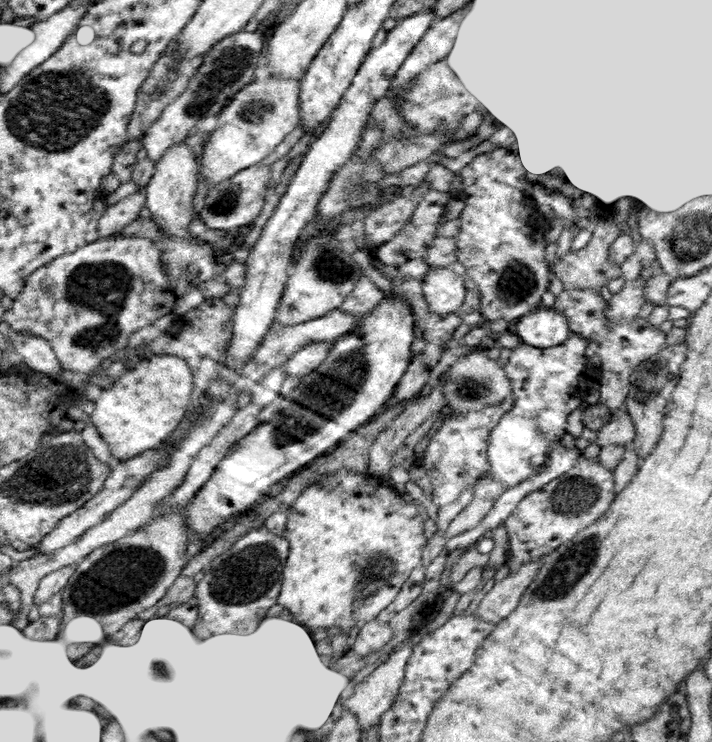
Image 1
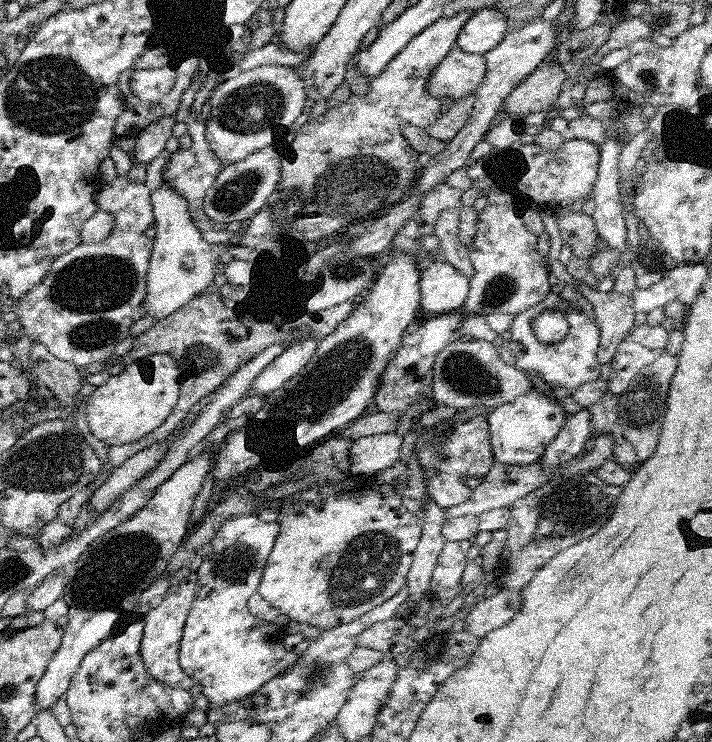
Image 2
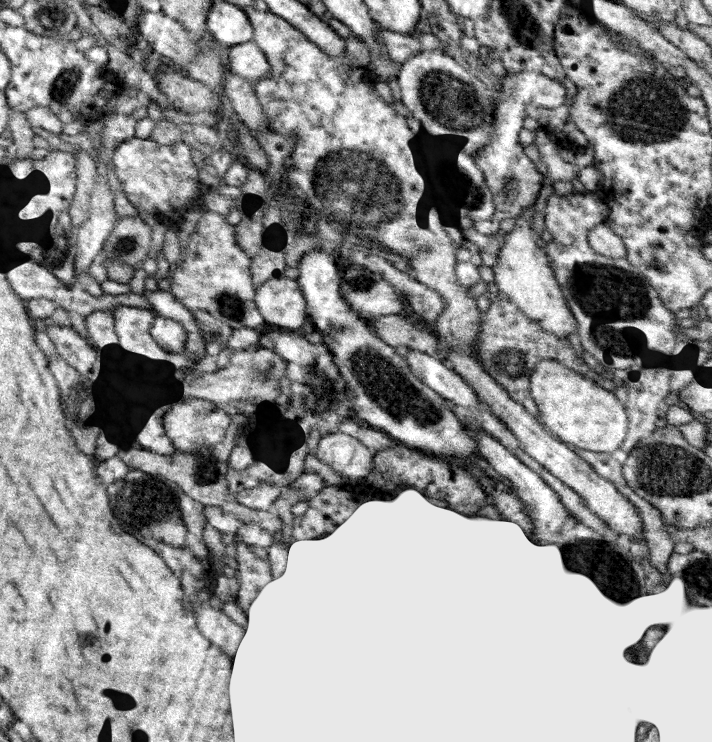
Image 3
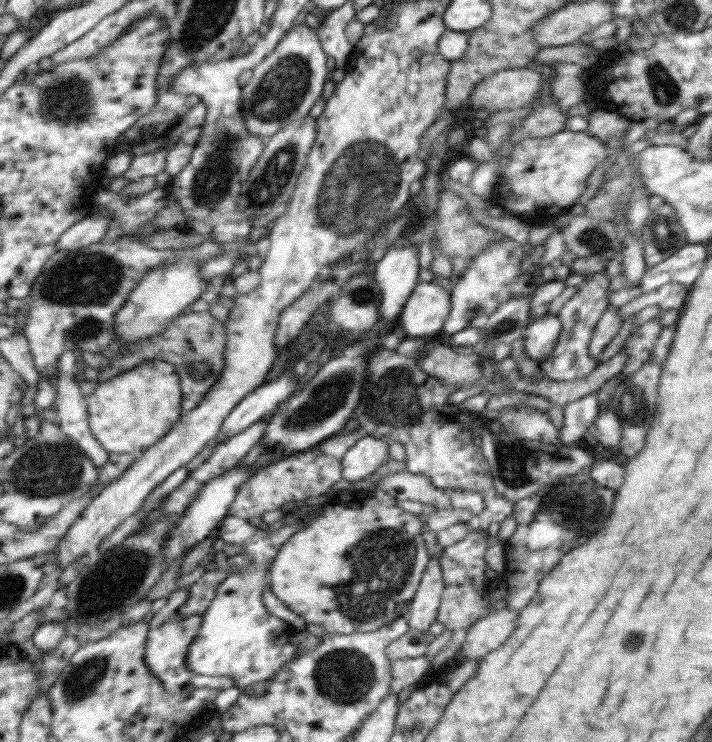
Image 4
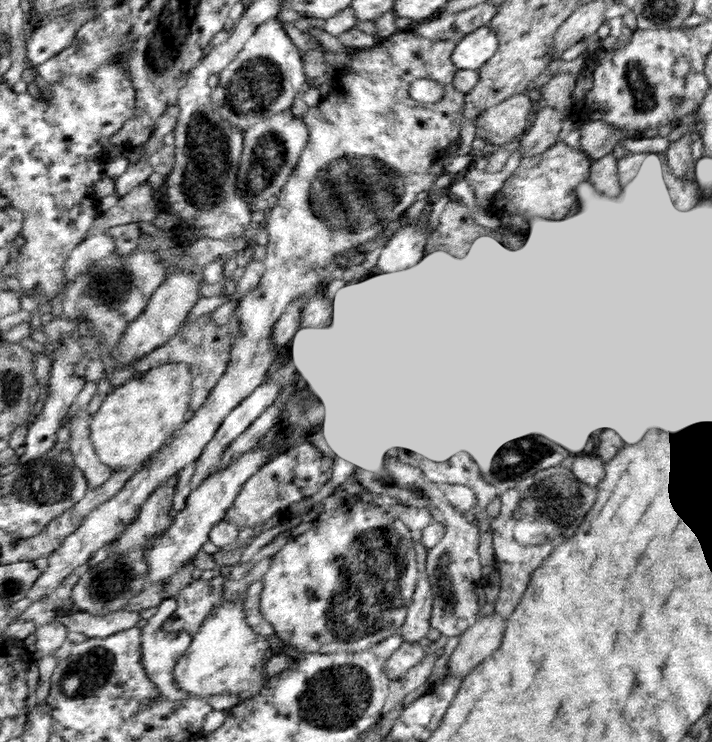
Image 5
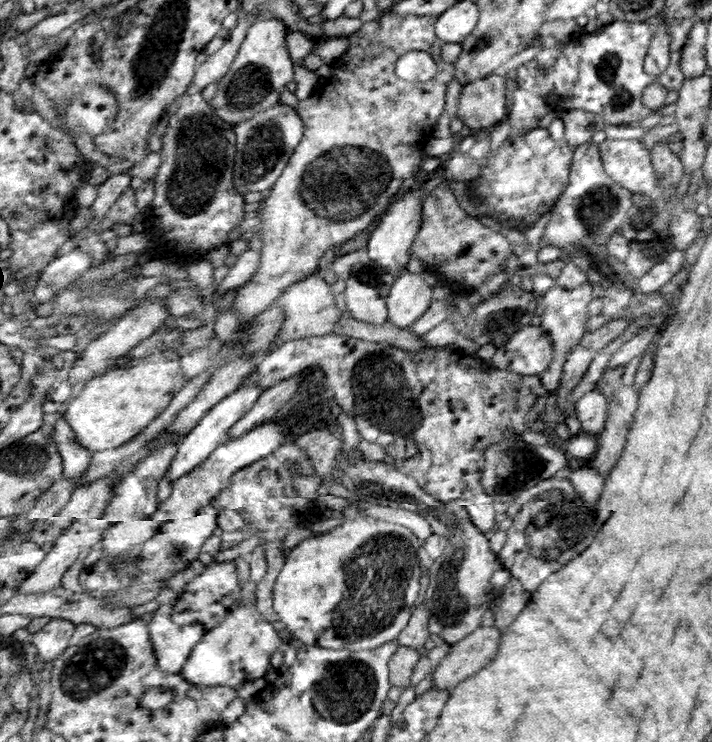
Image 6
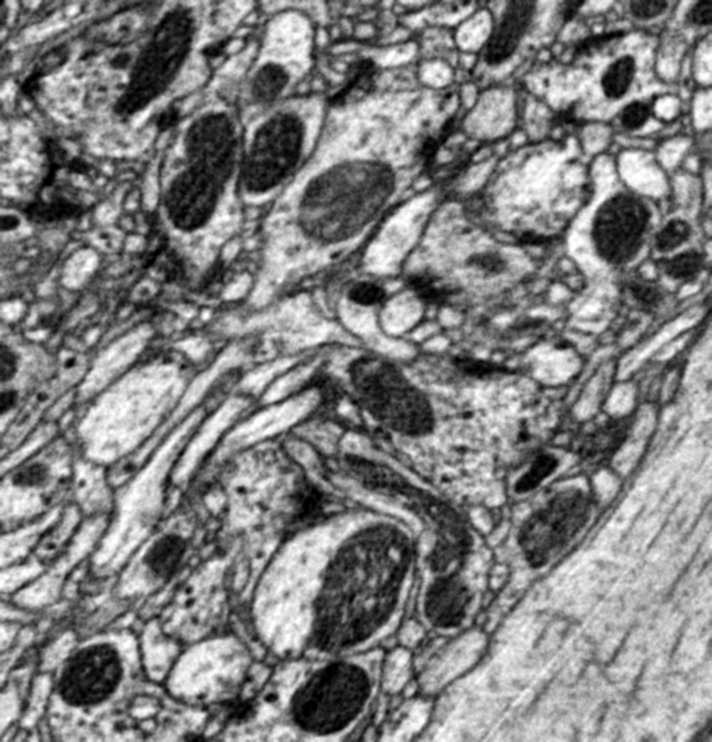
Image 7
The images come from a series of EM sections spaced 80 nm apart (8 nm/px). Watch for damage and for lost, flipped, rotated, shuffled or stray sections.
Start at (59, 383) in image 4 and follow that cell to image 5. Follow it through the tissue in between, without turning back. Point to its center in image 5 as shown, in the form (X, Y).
(81, 445)

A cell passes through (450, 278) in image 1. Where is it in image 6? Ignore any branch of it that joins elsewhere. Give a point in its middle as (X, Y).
(410, 298)

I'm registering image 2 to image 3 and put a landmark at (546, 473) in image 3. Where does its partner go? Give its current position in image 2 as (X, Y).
(169, 467)

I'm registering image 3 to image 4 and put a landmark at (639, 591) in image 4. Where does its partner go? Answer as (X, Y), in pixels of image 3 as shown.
(80, 589)

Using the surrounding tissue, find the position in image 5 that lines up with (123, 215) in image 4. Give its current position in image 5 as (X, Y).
(134, 219)

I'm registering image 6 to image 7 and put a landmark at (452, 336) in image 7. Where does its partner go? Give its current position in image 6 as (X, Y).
(447, 328)

